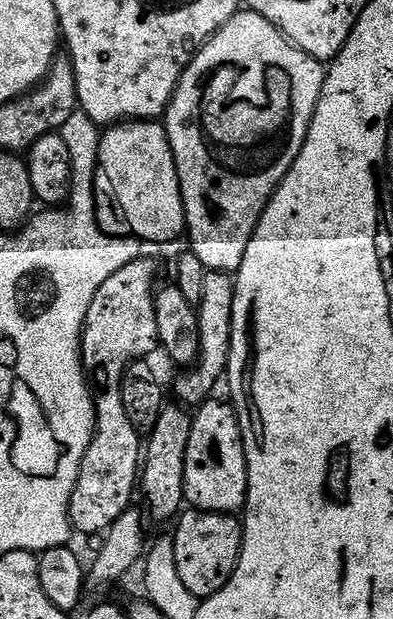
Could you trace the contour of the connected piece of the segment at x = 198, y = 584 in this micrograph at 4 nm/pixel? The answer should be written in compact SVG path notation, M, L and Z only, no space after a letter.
M188 507L178 513L174 524L175 533L169 536L169 542L173 546L173 562L177 562L181 583L189 589L189 594L200 598L212 596L229 582L237 566L243 541L240 517L230 512L200 512L198 508Z

